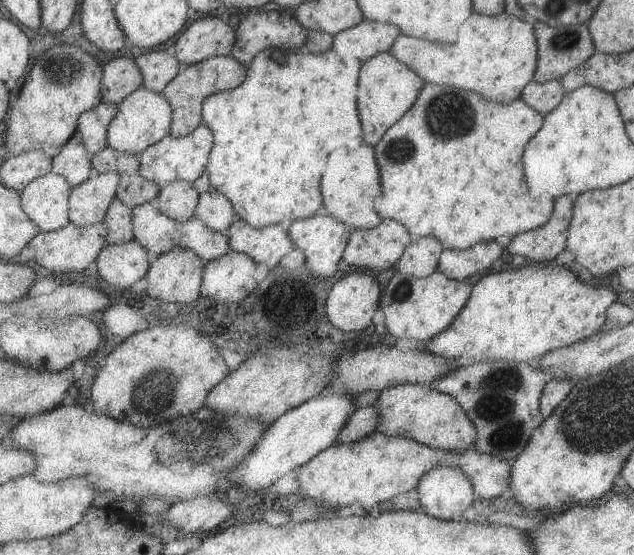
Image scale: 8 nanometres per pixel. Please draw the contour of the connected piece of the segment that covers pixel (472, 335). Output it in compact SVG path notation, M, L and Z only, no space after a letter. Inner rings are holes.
M528 262L527 266L522 268L513 270L510 268L480 278L470 291L470 296L466 299L462 310L442 332L434 334L428 340L423 350L434 356L438 355L444 360L452 360L460 366L474 361L532 363L547 352L586 340L592 334L597 335L603 330L606 309L615 301L616 294L605 281L589 284L580 282L574 276L573 266L546 266L546 264Z

